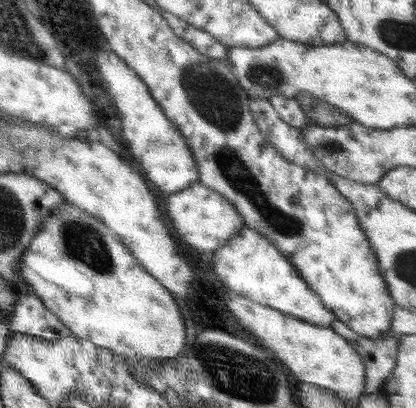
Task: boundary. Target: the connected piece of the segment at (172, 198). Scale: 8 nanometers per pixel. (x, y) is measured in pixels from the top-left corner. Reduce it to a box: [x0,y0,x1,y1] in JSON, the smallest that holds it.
[162,182,245,252]

